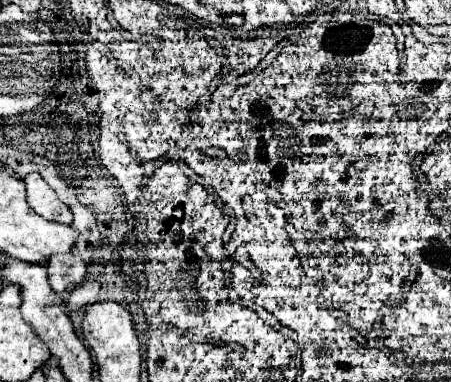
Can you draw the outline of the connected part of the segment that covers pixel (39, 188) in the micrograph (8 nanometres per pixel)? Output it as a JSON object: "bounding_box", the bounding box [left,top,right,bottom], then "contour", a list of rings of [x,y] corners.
{"bounding_box":[24,173,72,225],"contour":[[[38,173],[26,175],[24,183],[28,193],[28,203],[38,215],[66,225],[72,223],[72,211],[56,197],[56,193],[48,187],[48,183]]]}

